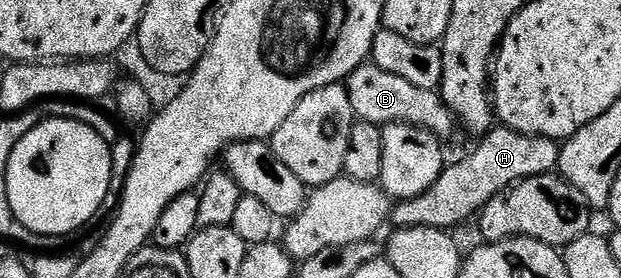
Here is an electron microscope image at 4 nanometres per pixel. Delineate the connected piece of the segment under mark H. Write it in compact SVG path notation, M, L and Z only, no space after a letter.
M494 126L480 137L477 149L458 164L450 163L437 181L422 194L410 200L398 200L391 208L391 224L398 228L443 228L453 230L456 224L474 219L495 194L506 191L520 180L548 176L557 168L561 156L558 141L542 136L521 134L504 126Z

